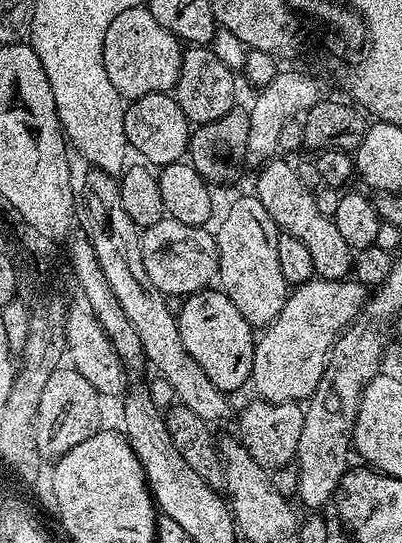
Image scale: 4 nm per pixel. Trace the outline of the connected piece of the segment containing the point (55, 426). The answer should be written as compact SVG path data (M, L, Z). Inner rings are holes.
M71 367L56 369L54 375L50 375L46 388L42 390L42 395L38 399L34 440L39 456L44 459L46 457L58 459L66 455L66 451L78 447L80 440L85 441L93 437L102 425L100 404L102 404L100 392L90 387L90 383L86 383L86 379L82 379L82 375L78 375L76 369ZM64 409L68 413L64 413ZM64 433L68 436L65 441Z

